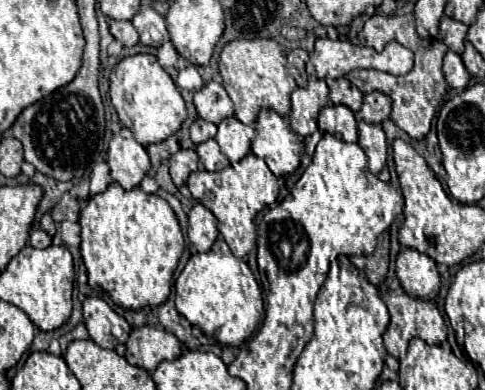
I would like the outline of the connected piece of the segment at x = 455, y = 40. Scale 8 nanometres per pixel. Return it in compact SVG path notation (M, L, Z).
M443 17L441 19L441 27L439 27L439 39L455 53L463 53L463 45L465 45L465 35L467 35L467 25L461 21L455 21L451 17Z

